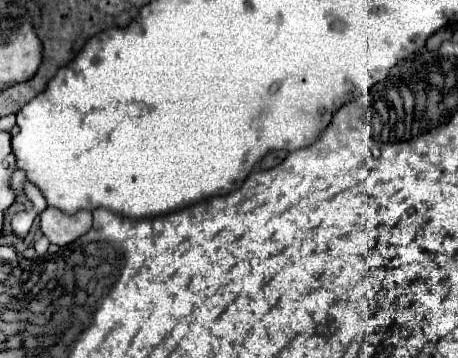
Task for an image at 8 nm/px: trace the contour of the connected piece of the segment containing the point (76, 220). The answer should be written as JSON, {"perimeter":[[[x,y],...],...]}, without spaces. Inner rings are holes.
{"perimeter":[[[46,207],[46,211],[40,213],[40,229],[50,243],[64,247],[92,229],[92,211],[84,209],[66,215],[56,207]]]}

